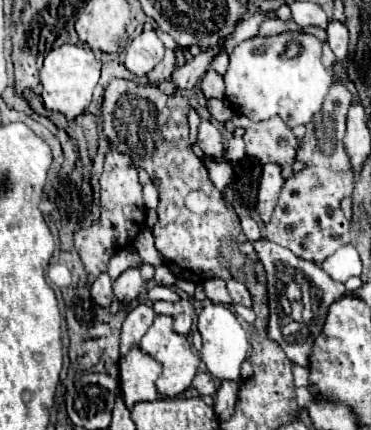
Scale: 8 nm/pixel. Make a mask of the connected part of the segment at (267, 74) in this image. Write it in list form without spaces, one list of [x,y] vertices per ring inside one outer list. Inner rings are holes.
[[[283,31],[271,37],[251,37],[243,43],[239,43],[233,53],[229,55],[229,67],[223,75],[225,79],[225,99],[233,105],[233,109],[239,115],[245,115],[253,121],[263,121],[269,119],[273,115],[279,115],[283,119],[283,123],[287,123],[289,127],[295,125],[305,125],[311,121],[313,115],[317,115],[321,111],[323,99],[333,83],[333,75],[323,67],[321,63],[321,41],[315,35],[303,33],[303,31]],[[291,45],[297,45],[297,53],[291,49]]]

